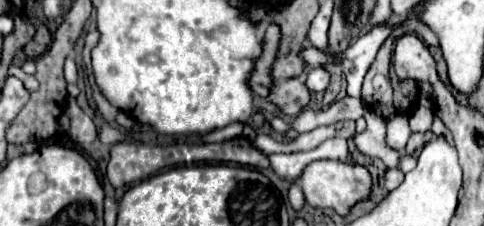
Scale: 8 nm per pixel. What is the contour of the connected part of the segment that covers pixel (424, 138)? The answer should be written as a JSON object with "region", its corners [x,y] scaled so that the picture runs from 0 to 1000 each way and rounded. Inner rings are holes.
{"region":[[[888,580],[884,588],[851,588],[851,606],[847,606],[843,642],[839,642],[839,677],[855,677],[860,659],[872,659],[888,615],[893,615]]]}

